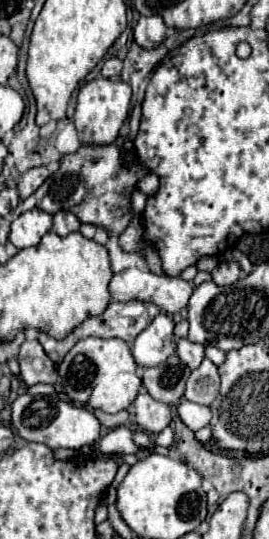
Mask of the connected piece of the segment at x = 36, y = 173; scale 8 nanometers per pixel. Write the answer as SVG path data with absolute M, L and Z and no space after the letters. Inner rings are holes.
M32 167L32 169L28 169L18 181L18 197L20 199L30 197L48 177L50 177L50 171L46 167Z

